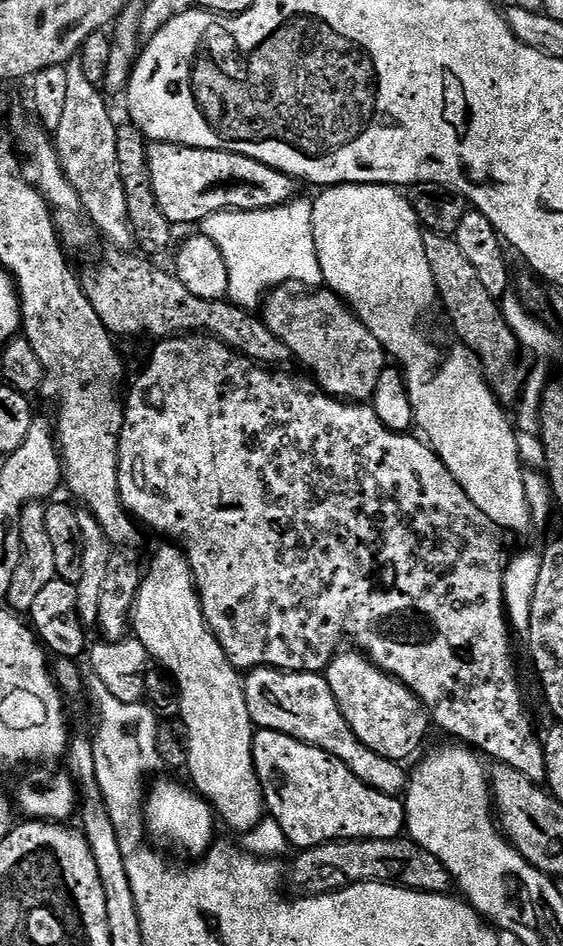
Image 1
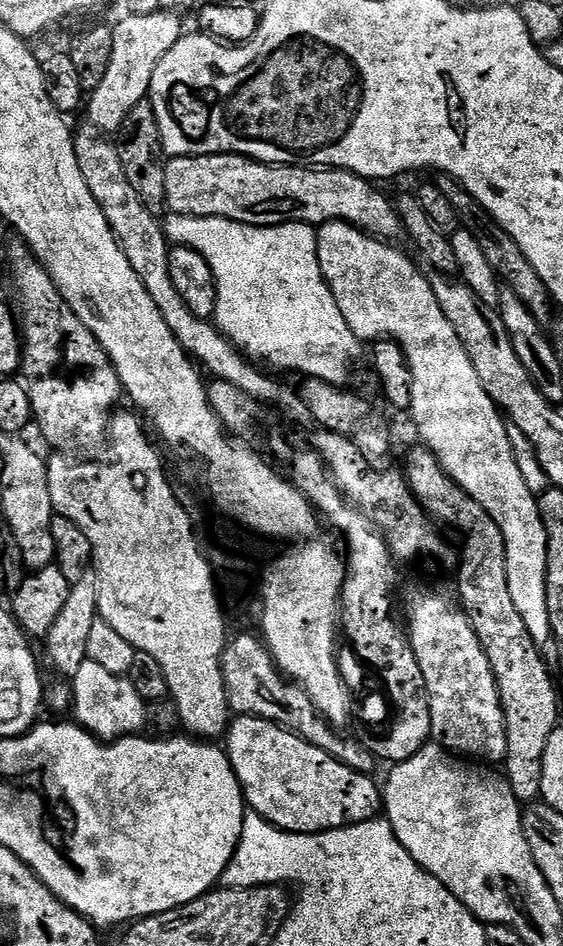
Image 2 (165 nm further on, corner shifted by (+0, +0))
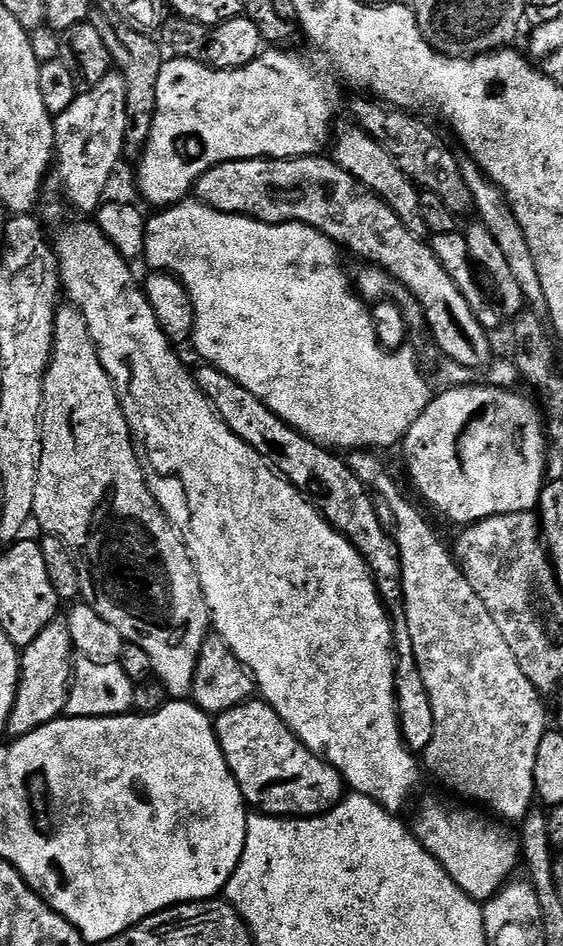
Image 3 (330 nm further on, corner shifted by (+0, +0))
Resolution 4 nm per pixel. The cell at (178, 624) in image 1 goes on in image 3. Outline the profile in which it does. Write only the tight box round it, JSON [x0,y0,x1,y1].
[32,306,212,697]

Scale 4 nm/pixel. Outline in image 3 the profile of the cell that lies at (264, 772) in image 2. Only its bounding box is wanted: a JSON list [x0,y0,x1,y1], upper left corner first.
[214,698,346,818]

